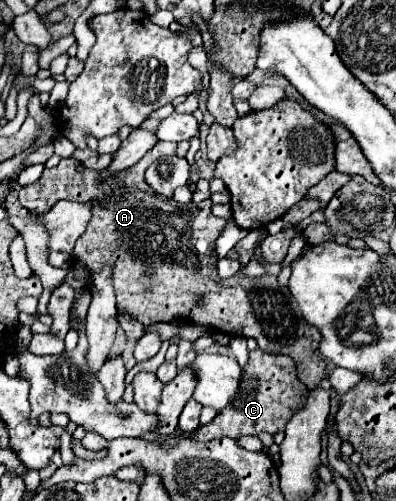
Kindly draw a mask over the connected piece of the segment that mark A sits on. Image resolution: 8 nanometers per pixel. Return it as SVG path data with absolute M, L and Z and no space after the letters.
M158 142L138 164L132 168L126 168L122 172L116 172L114 176L108 176L100 180L100 170L82 168L82 162L74 158L62 158L58 166L44 168L42 176L22 186L20 190L20 204L28 208L30 212L46 212L52 208L58 200L74 200L82 204L102 204L102 208L94 208L94 216L90 218L90 224L86 226L86 232L76 240L74 246L74 260L82 264L88 272L98 272L102 264L114 264L114 292L116 292L116 310L126 312L134 316L142 326L150 326L154 322L192 322L196 326L206 326L212 330L220 330L224 334L244 336L244 338L256 338L258 348L270 354L286 354L290 356L298 366L300 380L310 388L318 388L320 382L326 376L326 362L320 358L318 344L320 344L320 332L318 328L310 328L306 320L302 320L302 314L298 310L298 304L294 302L288 288L282 288L276 280L276 276L260 276L260 278L244 278L244 270L240 270L230 280L220 280L216 274L216 250L214 242L218 234L224 230L228 220L214 218L210 212L210 200L204 200L200 204L178 204L174 200L158 196L144 180L146 168L166 154L176 154L174 142Z

